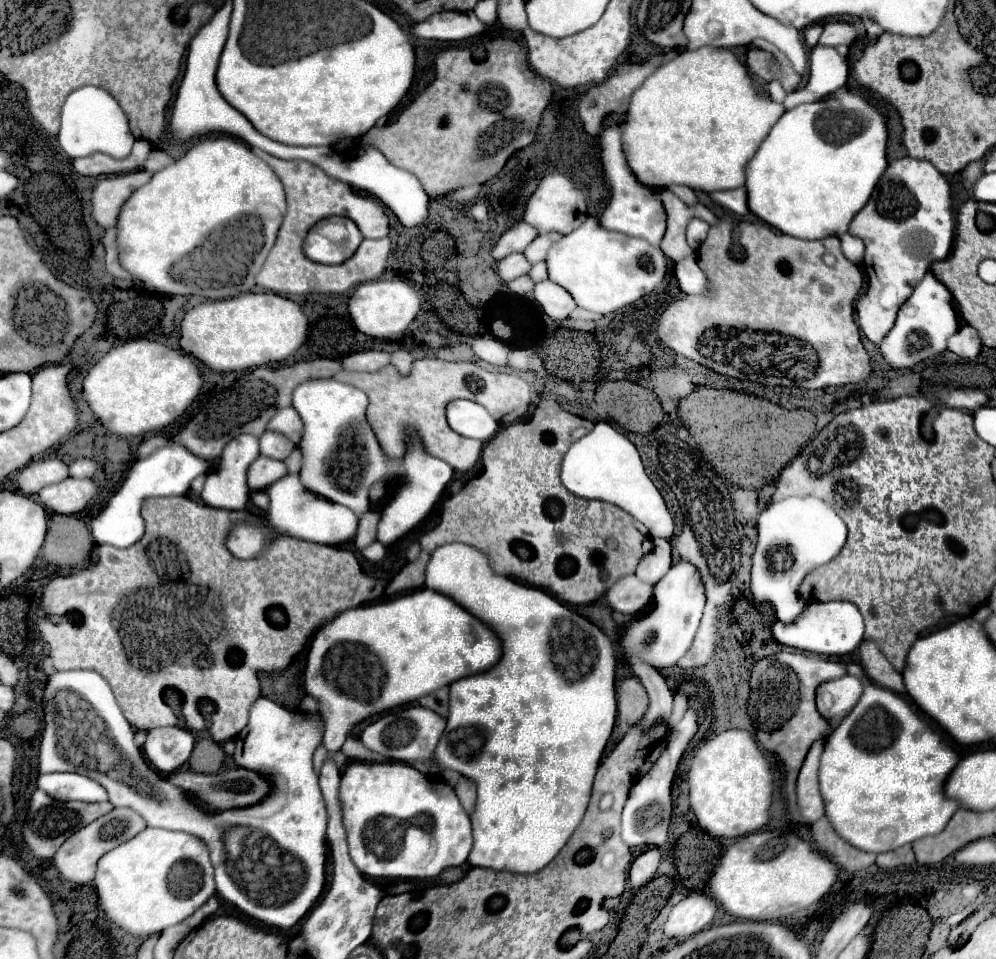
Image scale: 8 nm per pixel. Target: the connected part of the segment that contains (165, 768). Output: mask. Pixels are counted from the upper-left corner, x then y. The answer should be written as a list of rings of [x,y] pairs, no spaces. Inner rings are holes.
[[[152,728],[144,742],[148,760],[164,774],[180,768],[192,754],[194,736],[182,728]]]

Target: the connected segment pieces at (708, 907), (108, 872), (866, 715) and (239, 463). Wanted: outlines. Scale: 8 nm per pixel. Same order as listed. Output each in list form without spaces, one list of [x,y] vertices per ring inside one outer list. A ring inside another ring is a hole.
[[[694,892],[672,908],[672,912],[664,924],[664,934],[670,938],[676,938],[676,940],[694,936],[694,934],[702,932],[708,924],[712,924],[716,910],[718,910],[718,906],[710,896]]]
[[[146,828],[104,854],[94,882],[102,912],[134,936],[160,934],[164,928],[180,924],[216,894],[208,846],[192,834],[164,828]]]
[[[866,682],[860,702],[830,734],[822,752],[818,778],[820,792],[826,802],[826,816],[846,842],[876,854],[896,850],[924,836],[940,834],[960,808],[956,800],[948,800],[944,794],[946,778],[960,758],[962,756],[940,734],[936,734],[902,696]]]
[[[236,440],[224,448],[215,467],[207,475],[201,494],[203,502],[212,508],[246,509],[250,498],[248,470],[244,472],[244,456],[236,456]]]

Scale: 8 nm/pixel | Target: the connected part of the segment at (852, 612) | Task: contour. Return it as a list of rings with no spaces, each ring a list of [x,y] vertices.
[[[826,602],[826,604],[810,604],[802,616],[798,616],[792,624],[776,622],[772,626],[776,640],[784,646],[792,646],[798,650],[826,654],[826,656],[846,656],[852,654],[861,644],[864,636],[864,620],[860,610],[852,602]]]

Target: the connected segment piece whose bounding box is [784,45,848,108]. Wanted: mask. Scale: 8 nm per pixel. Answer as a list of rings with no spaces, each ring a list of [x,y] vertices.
[[[818,45],[811,49],[810,56],[811,53],[815,53],[815,49],[830,49],[830,52],[812,56],[810,80],[808,80],[806,88],[790,92],[786,96],[786,100],[784,100],[786,108],[794,108],[794,104],[798,104],[798,102],[822,100],[826,94],[844,86],[848,80],[848,60],[844,56],[840,56],[834,47]]]

